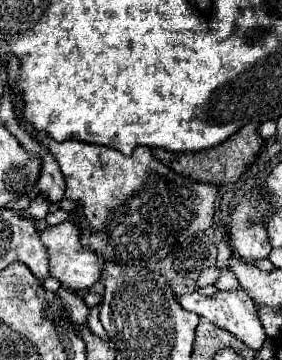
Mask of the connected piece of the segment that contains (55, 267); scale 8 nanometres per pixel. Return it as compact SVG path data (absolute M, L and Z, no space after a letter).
M66 220L66 222L60 222L52 228L46 228L42 232L42 244L48 248L48 270L50 270L50 276L60 280L64 286L68 286L70 290L74 292L84 292L88 290L92 284L98 282L98 274L100 274L100 258L92 252L92 254L82 254L82 244L78 242L78 236L80 236L80 230L76 228L76 224L72 220Z

